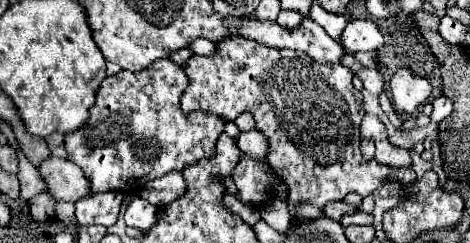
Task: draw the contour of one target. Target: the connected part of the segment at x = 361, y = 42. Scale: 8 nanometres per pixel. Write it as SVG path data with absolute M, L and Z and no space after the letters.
M371 19L351 21L343 31L343 45L351 51L375 51L383 45L383 35Z

